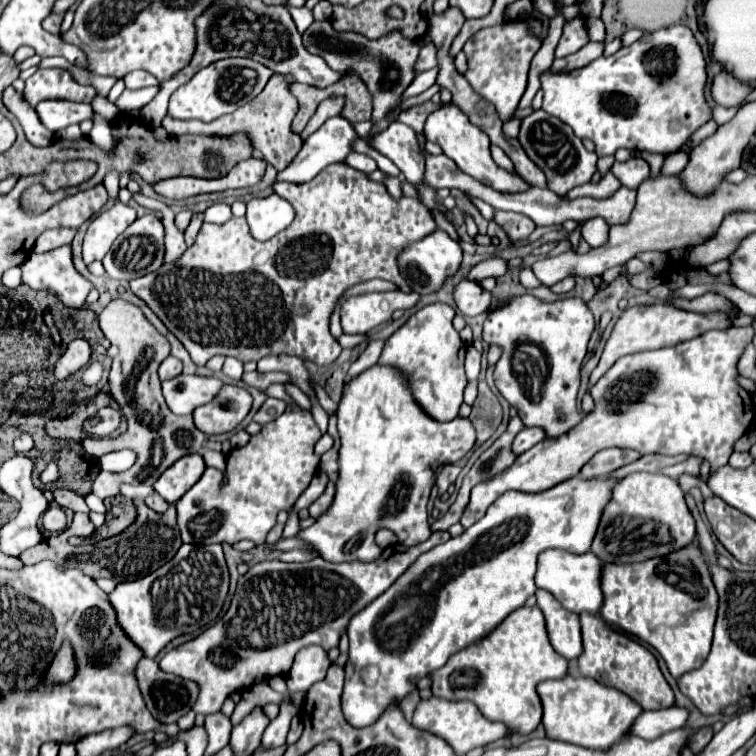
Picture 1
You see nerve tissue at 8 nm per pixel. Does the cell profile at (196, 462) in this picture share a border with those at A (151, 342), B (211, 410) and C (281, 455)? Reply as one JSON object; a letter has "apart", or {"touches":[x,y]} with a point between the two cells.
{"A":{"touches":[173,463]},"B":"apart","C":{"touches":[191,486]}}

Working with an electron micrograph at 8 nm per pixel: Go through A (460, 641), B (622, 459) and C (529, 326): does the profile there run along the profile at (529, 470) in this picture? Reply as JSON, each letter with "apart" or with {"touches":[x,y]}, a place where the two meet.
{"A":{"touches":[519,491]},"B":{"touches":[603,450]},"C":{"touches":[567,430]}}

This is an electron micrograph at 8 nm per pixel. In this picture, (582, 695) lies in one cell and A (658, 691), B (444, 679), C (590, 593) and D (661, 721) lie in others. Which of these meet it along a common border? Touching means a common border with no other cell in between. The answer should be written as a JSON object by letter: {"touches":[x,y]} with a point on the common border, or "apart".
{"A":{"touches":[611,687]},"B":{"touches":[539,694]},"C":"apart","D":{"touches":[635,722]}}

